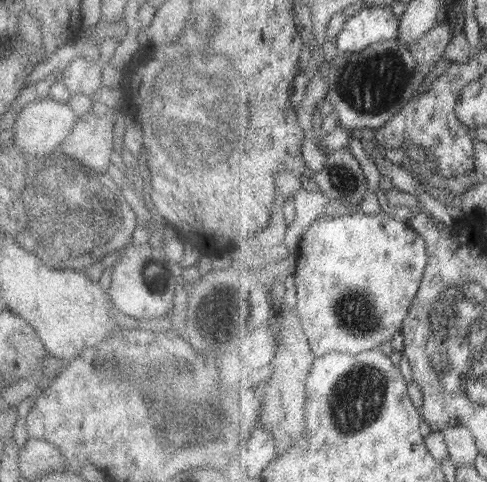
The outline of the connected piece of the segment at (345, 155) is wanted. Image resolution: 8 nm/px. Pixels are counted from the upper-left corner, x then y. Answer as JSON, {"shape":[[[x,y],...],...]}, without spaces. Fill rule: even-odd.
{"shape":[[[345,150],[330,151],[323,170],[312,174],[313,180],[335,203],[357,206],[366,195],[366,175],[358,159]]]}

